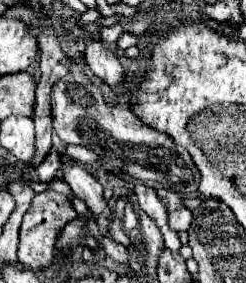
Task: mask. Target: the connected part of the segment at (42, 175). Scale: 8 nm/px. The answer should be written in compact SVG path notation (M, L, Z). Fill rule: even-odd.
M51 149L51 151L47 153L47 157L43 159L43 163L39 165L39 169L35 169L35 171L37 171L37 175L39 175L39 179L41 179L43 183L51 183L53 177L57 175L59 167L61 167L61 157L59 157L57 149Z

